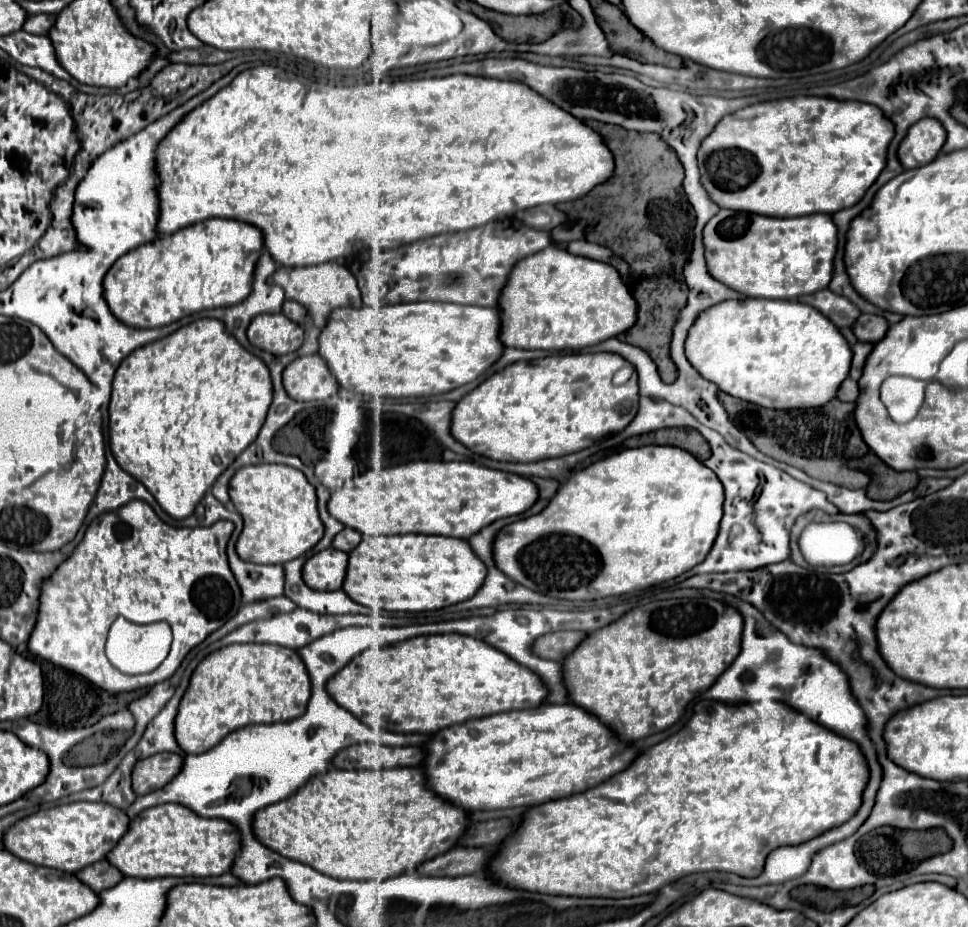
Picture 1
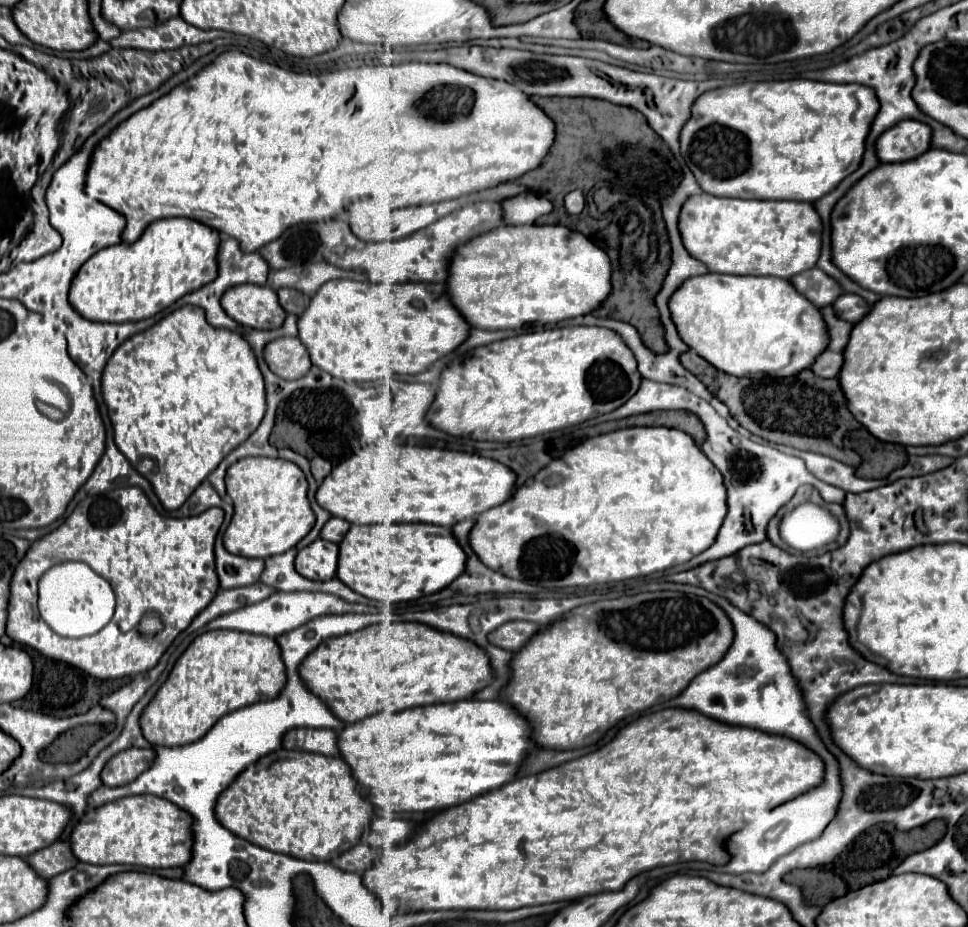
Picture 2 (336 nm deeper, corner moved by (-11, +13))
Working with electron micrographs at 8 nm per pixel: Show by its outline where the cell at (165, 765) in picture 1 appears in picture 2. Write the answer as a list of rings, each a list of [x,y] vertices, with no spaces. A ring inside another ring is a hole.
[[[125,749],[111,757],[107,765],[101,771],[101,781],[107,787],[119,787],[125,783],[131,783],[141,775],[145,769],[149,769],[149,763],[153,763],[155,753],[153,749]]]

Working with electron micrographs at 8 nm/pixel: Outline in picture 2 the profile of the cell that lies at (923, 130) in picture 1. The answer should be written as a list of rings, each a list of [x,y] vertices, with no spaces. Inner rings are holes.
[[[901,121],[897,125],[893,125],[891,129],[881,133],[881,139],[875,141],[875,155],[879,159],[879,163],[897,163],[897,161],[911,161],[915,157],[919,157],[921,153],[925,153],[931,145],[929,145],[929,137],[931,137],[931,129],[925,123],[919,121]]]

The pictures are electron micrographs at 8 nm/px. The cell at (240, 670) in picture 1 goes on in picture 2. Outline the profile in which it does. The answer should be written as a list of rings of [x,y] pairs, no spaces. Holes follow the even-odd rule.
[[[207,631],[199,635],[175,661],[167,681],[159,687],[155,697],[143,709],[139,717],[141,733],[151,745],[187,745],[199,741],[217,719],[223,715],[241,709],[245,705],[275,699],[285,685],[285,667],[279,655],[279,647],[271,637],[265,635],[249,635],[241,631]]]

